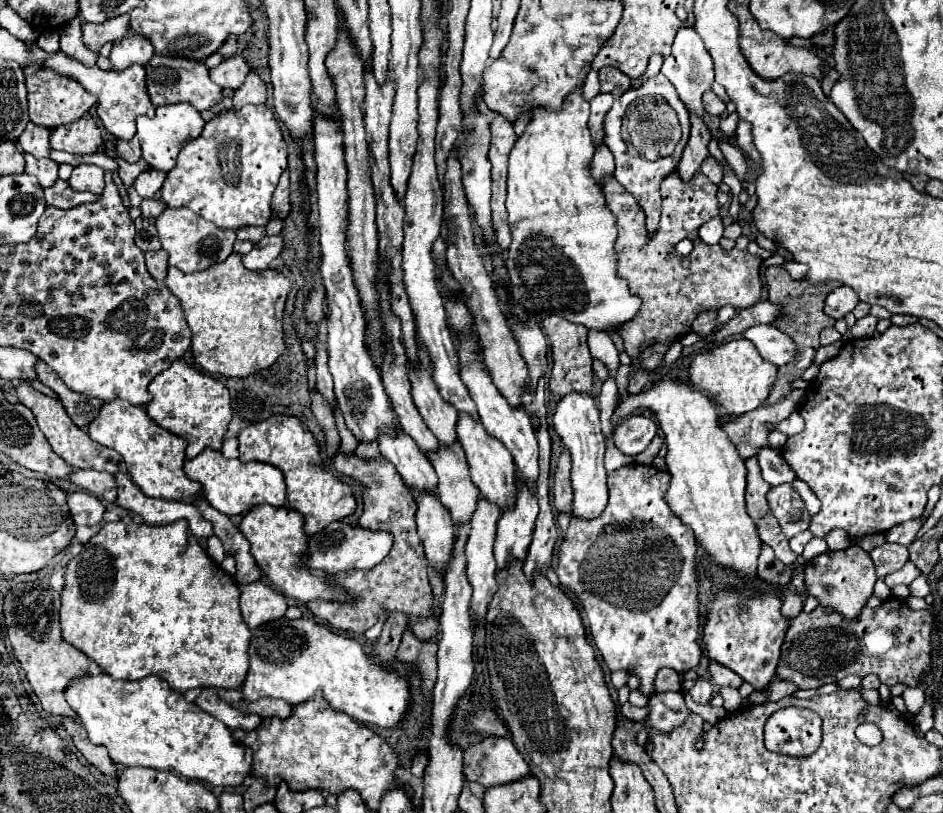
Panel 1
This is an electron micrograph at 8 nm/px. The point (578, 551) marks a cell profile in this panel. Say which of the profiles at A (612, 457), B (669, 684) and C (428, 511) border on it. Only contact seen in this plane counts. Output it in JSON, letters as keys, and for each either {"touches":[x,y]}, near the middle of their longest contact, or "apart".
{"A":{"touches":[620,467]},"B":{"touches":[661,668]},"C":"apart"}

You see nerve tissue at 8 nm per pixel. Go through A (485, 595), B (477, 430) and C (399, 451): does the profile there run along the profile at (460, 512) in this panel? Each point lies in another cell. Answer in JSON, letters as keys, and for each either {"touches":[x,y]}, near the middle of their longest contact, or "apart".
{"A":{"touches":[475,508]},"B":{"touches":[468,467]},"C":{"touches":[434,470]}}

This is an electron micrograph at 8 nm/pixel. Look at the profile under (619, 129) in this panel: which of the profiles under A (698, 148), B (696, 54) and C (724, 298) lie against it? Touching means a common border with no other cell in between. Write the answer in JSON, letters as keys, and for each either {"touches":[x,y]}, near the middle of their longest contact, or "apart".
{"A":{"touches":[686,141]},"B":{"touches":[676,91]},"C":{"touches":[641,206]}}

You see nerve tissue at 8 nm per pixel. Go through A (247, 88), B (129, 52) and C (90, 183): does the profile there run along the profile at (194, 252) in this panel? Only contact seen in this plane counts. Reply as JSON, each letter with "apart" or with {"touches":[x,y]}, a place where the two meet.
{"A":"apart","B":"apart","C":"apart"}

